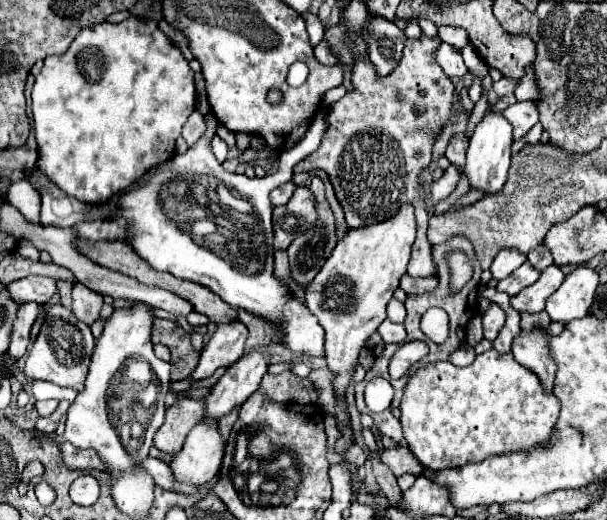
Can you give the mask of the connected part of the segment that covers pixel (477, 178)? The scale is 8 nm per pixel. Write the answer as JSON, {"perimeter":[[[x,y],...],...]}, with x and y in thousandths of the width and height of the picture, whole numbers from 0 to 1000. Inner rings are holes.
{"perimeter":[[[804,212],[787,235],[774,281],[768,292],[768,338],[778,362],[791,362],[797,373],[817,373],[827,365],[837,323],[840,323],[840,285],[843,285],[843,238],[820,212]]]}

